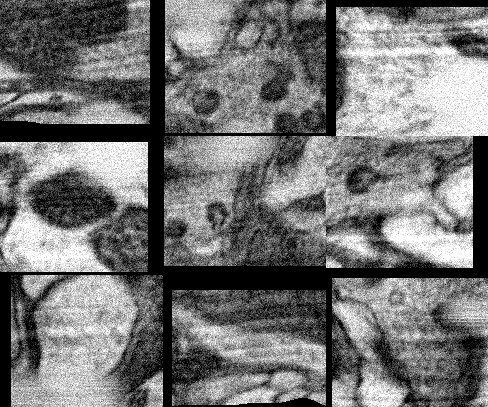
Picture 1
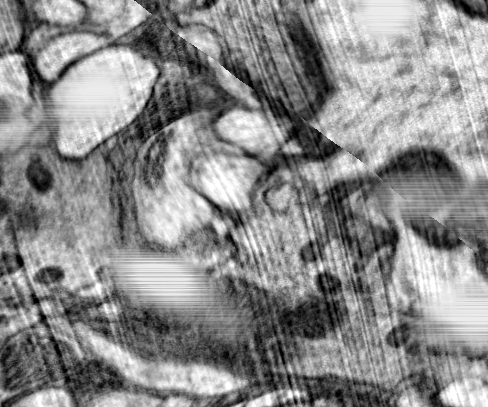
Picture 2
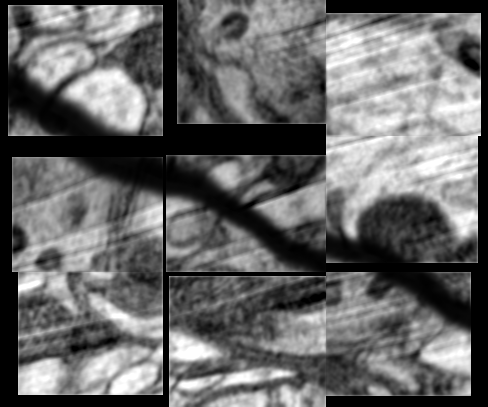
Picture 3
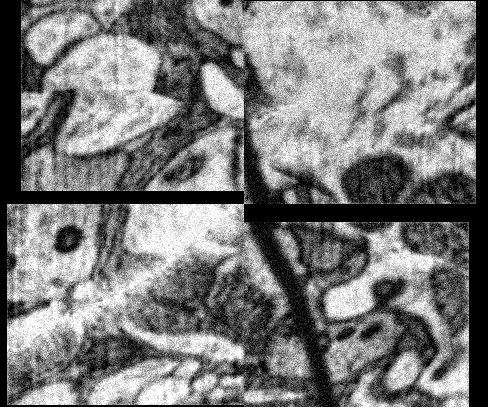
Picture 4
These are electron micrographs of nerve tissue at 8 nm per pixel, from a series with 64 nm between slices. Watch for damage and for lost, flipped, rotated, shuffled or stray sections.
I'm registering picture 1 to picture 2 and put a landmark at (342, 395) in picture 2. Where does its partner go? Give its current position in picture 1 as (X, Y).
(121, 98)

